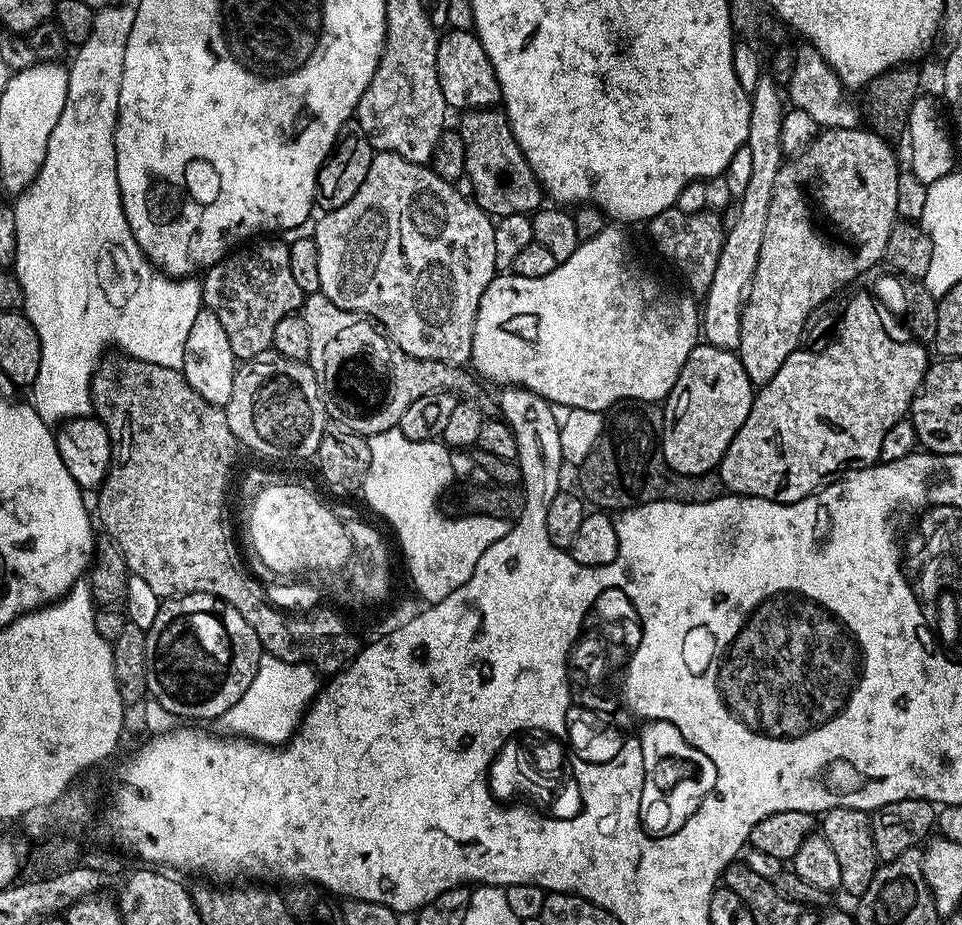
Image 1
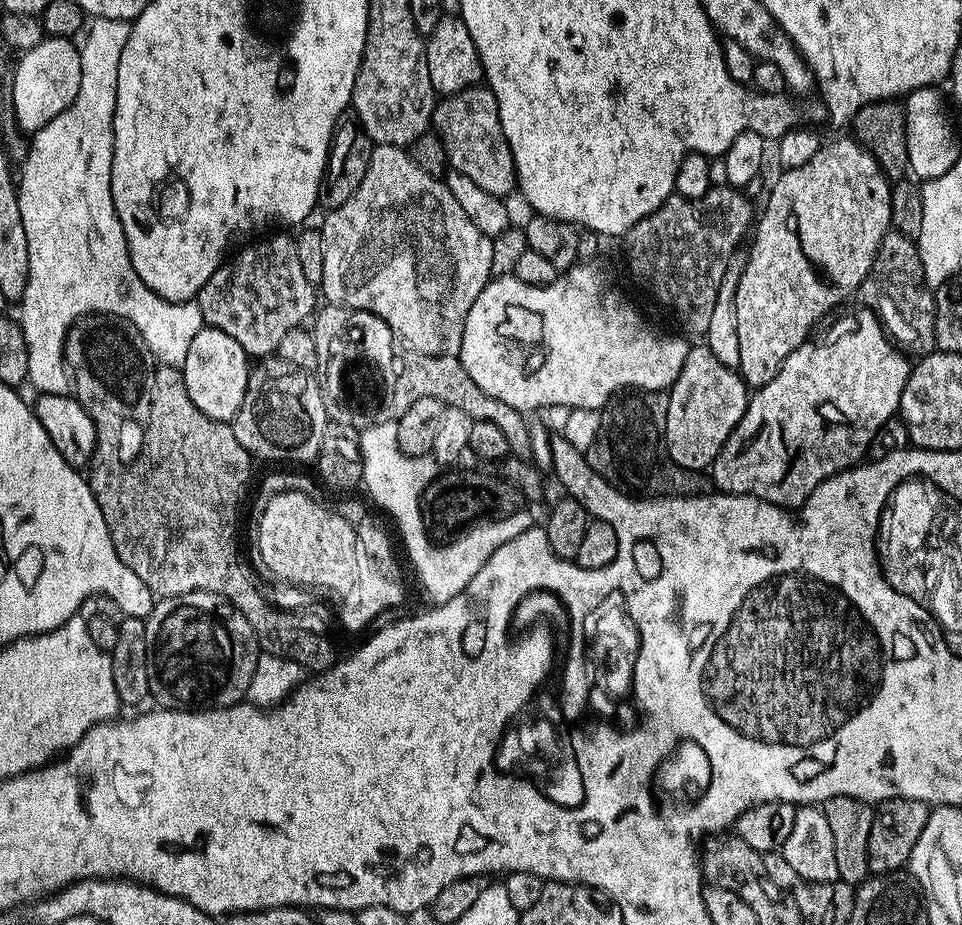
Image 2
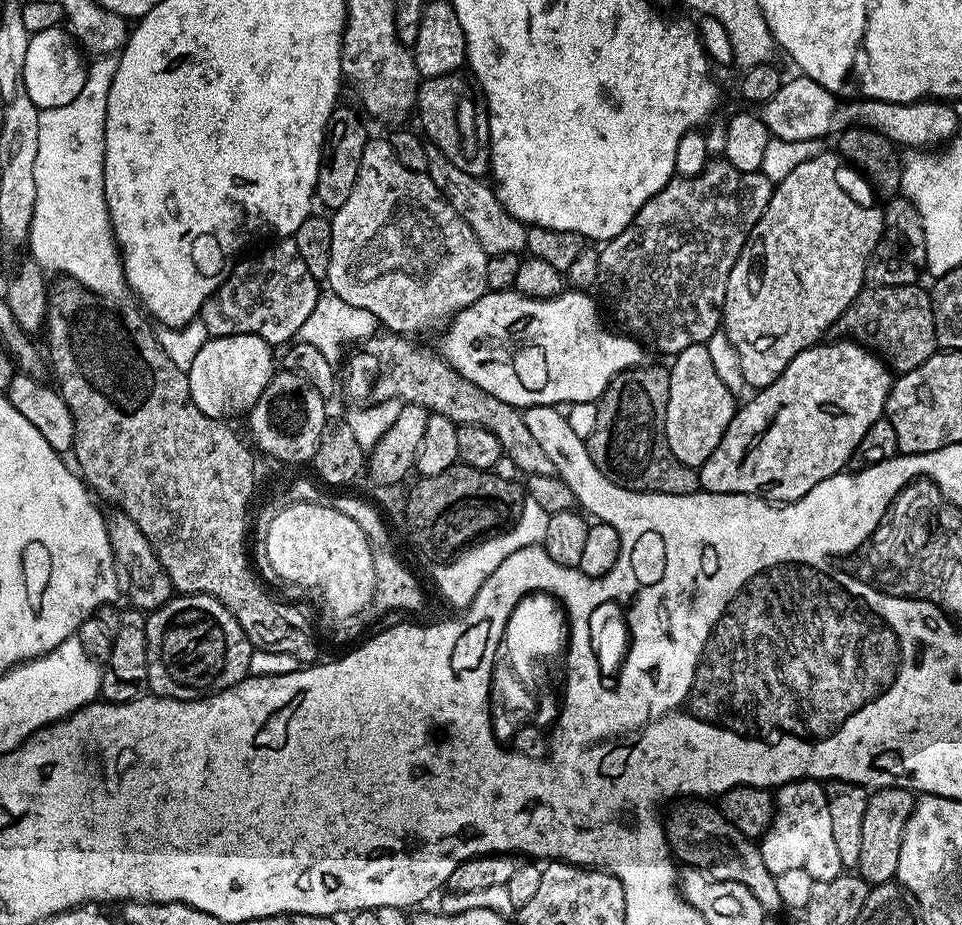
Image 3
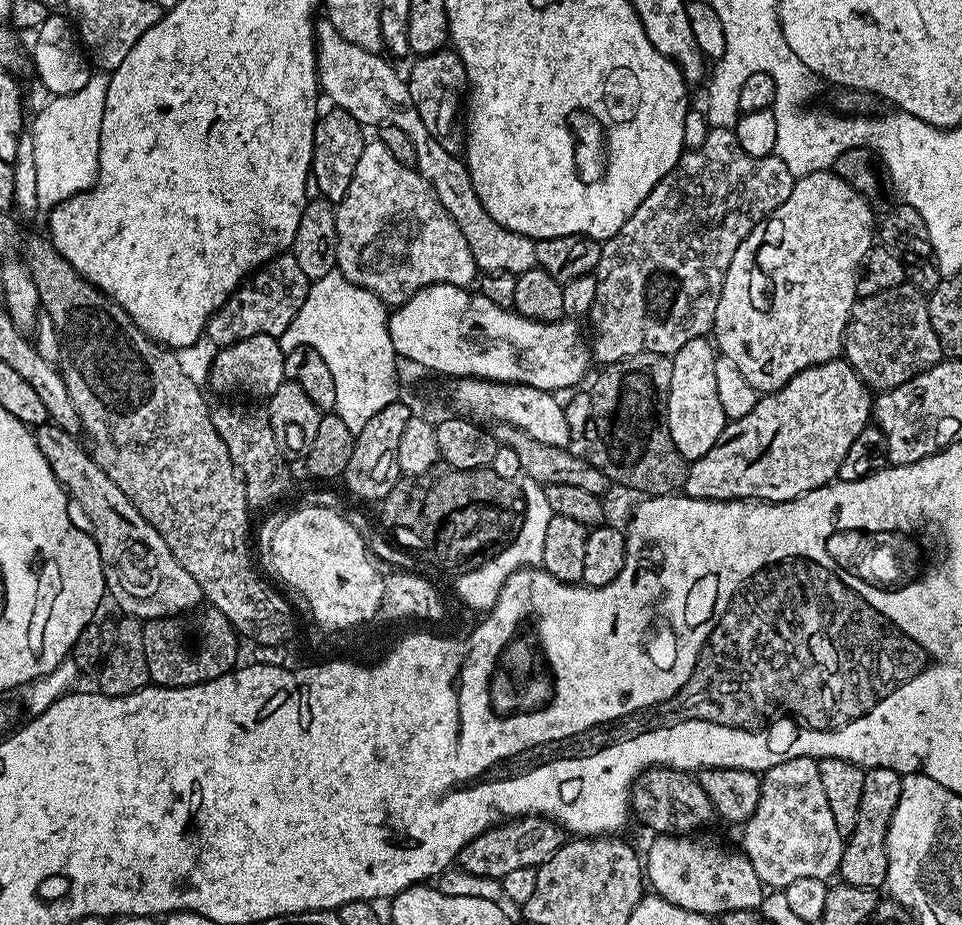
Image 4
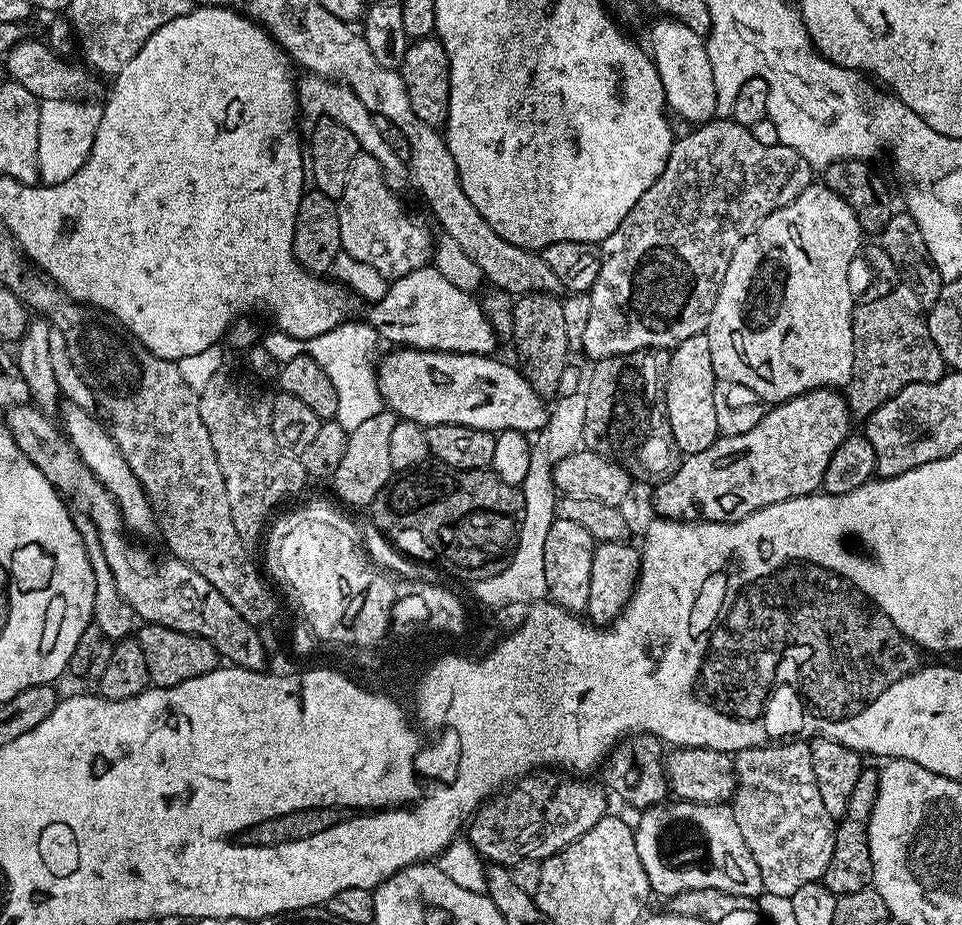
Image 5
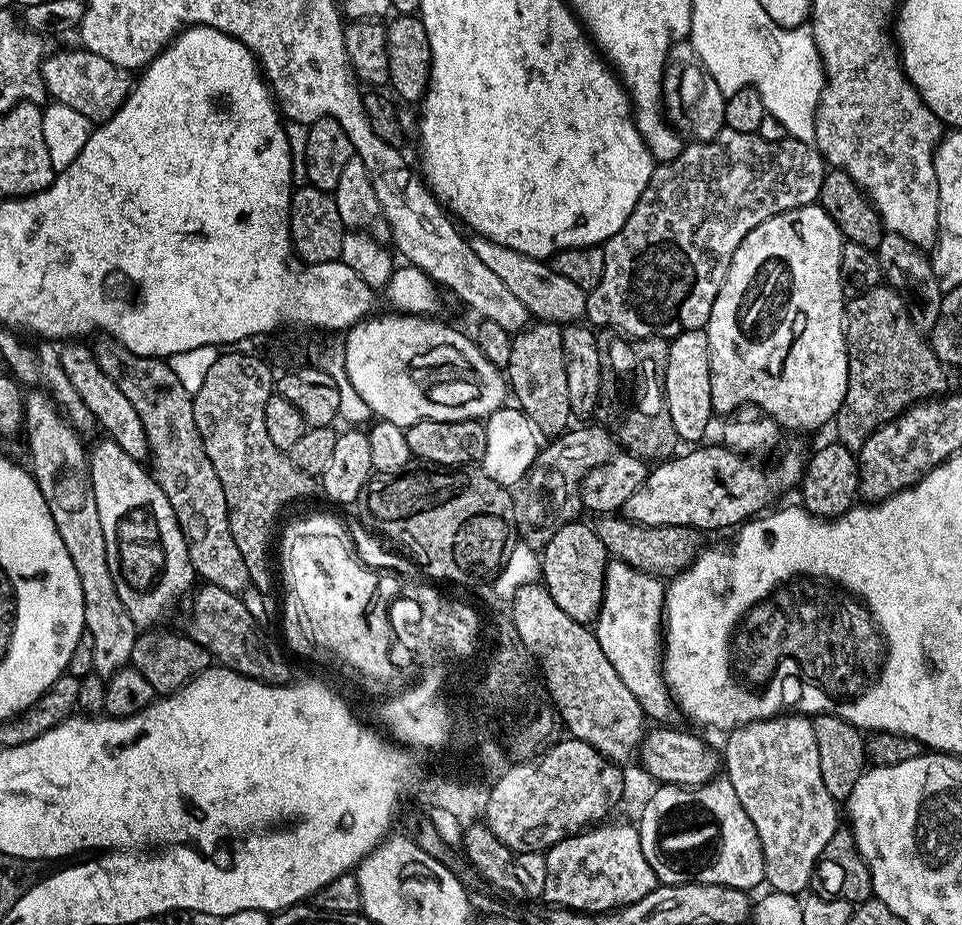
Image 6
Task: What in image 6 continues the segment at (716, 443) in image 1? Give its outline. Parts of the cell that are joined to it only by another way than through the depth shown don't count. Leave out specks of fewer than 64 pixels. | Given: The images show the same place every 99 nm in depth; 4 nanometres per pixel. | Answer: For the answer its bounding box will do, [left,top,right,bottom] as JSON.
[664,330,714,442]

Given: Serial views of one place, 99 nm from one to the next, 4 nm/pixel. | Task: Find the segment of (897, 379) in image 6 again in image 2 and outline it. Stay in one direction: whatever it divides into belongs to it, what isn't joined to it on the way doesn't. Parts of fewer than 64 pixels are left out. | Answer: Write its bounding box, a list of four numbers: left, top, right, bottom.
[859,278,937,358]

